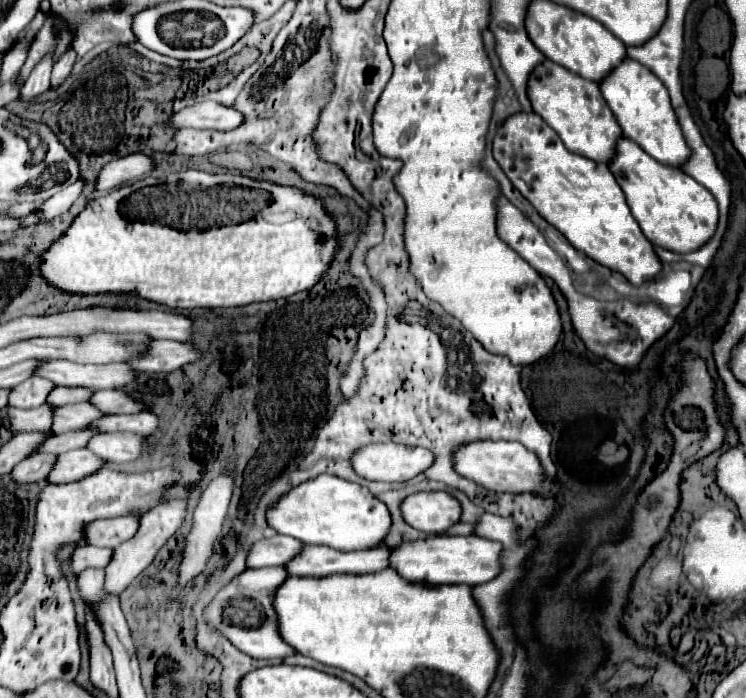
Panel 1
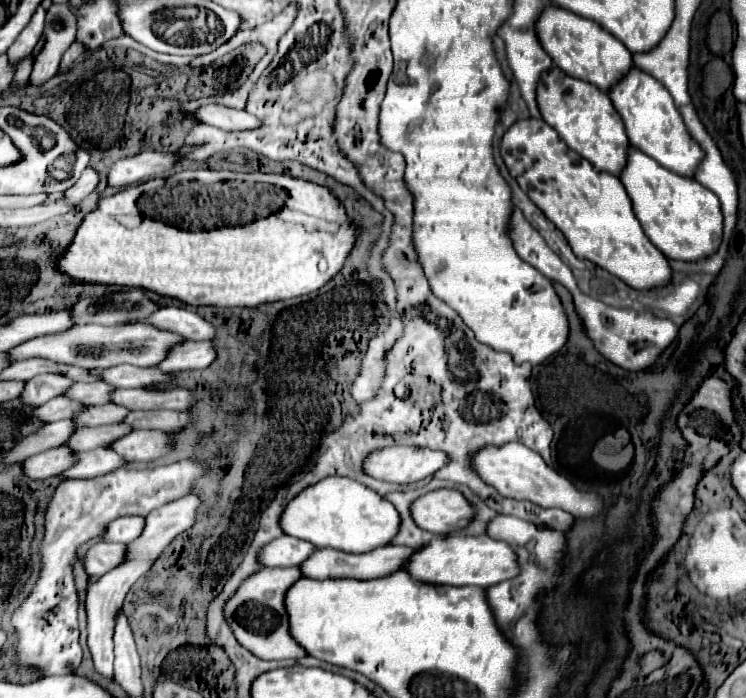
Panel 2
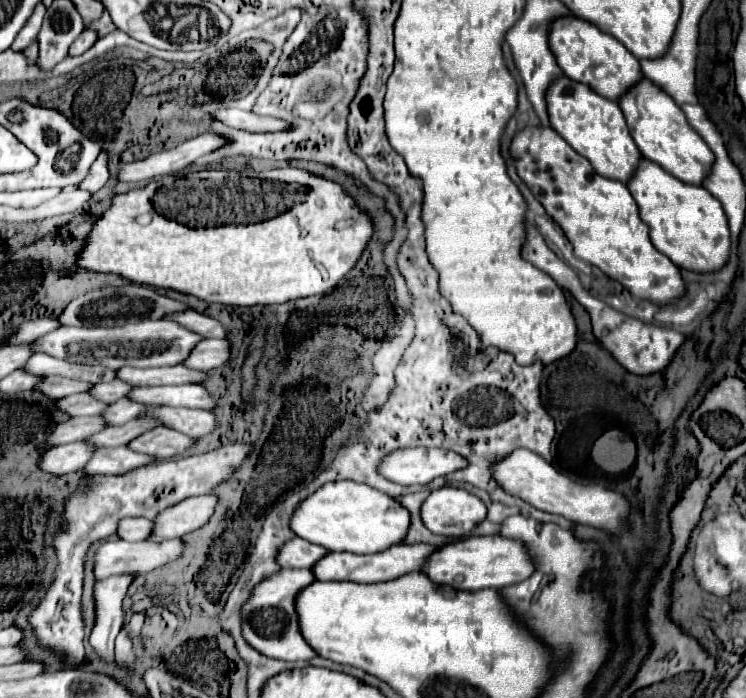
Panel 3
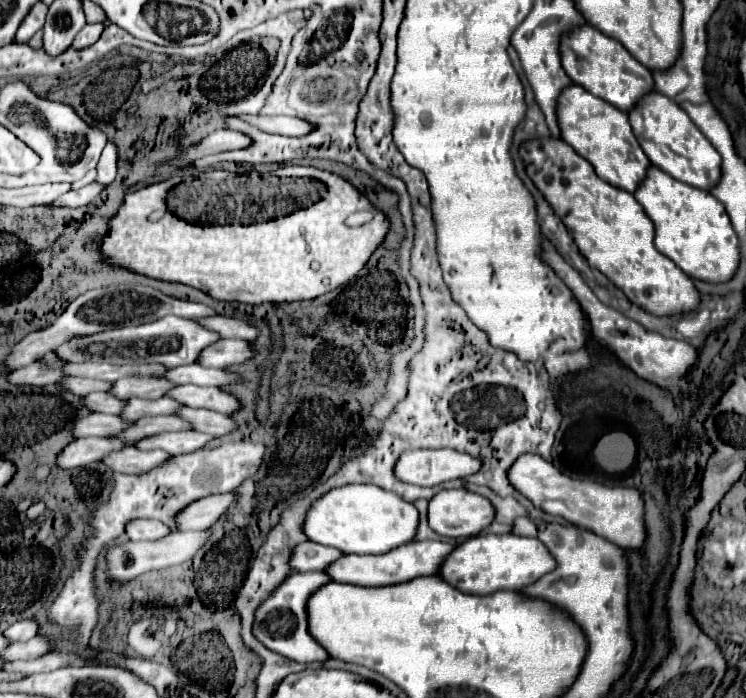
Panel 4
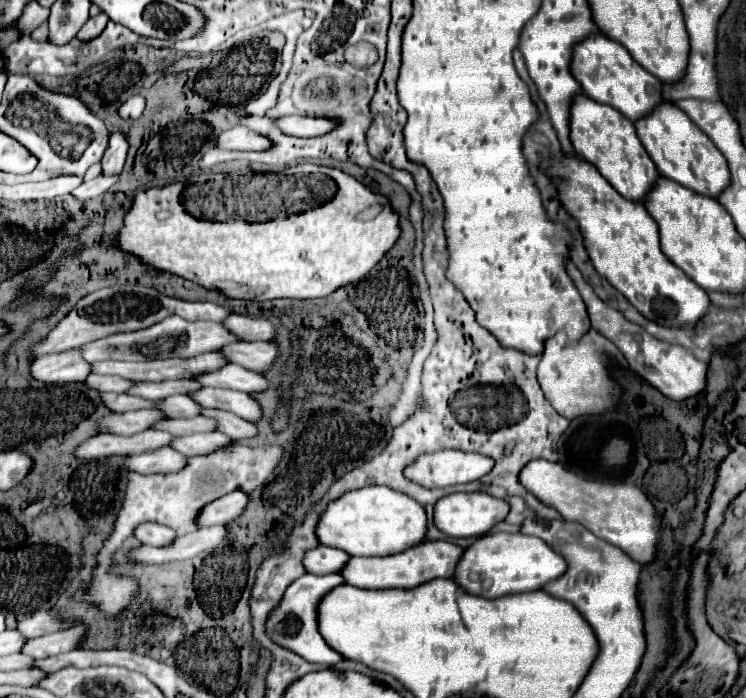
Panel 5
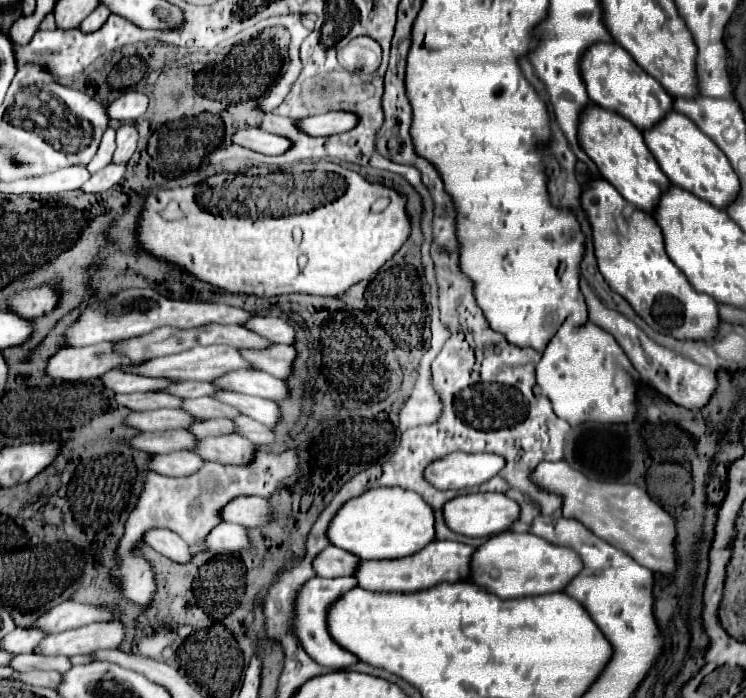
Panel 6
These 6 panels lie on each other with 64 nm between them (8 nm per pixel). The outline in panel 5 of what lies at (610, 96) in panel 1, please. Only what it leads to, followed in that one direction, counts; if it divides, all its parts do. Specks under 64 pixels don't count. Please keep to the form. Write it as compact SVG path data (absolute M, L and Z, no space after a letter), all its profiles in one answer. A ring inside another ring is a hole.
M664 102L660 106L662 108L656 108L656 112L652 112L652 116L644 116L644 120L634 122L636 134L642 142L642 146L646 148L648 156L654 160L654 164L662 176L666 176L686 188L692 188L698 194L716 198L718 190L726 188L730 184L730 180L728 180L730 172L728 172L726 158L712 144L712 140L704 132L700 132L700 128L696 128L696 124L692 124L692 120L688 120L688 116L684 112L680 112L680 108L676 108L676 104Z

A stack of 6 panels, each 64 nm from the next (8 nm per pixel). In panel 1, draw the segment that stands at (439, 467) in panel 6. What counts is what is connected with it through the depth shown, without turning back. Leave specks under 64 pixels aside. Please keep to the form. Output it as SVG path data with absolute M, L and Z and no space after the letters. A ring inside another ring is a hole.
M368 444L352 454L352 470L376 482L404 482L432 464L432 452L404 444Z

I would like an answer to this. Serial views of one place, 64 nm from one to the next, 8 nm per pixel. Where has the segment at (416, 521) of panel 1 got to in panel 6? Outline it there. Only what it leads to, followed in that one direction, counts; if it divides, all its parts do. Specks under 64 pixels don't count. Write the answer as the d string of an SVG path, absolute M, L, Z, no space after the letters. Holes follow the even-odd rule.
M466 494L466 496L456 496L452 500L448 500L442 506L442 516L446 526L462 536L468 538L488 538L494 534L504 532L516 518L518 518L518 504L514 500L510 500L504 494Z

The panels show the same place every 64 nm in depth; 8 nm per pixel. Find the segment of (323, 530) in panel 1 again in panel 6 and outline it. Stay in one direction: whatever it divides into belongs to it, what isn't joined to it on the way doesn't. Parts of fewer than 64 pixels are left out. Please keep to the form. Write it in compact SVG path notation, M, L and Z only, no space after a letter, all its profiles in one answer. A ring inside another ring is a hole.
M372 488L338 508L328 524L326 538L362 560L390 560L420 552L434 540L432 508L416 494L402 488Z

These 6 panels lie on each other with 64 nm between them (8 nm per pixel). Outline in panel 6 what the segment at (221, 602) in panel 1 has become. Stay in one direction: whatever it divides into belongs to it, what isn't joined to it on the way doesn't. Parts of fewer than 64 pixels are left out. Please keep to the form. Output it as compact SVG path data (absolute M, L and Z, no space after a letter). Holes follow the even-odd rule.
M312 576L310 580L306 580L294 598L294 620L292 620L292 632L298 638L300 646L304 648L304 652L318 664L326 666L326 668L334 668L334 670L342 670L350 664L356 664L358 658L350 652L346 652L344 648L340 648L328 634L326 628L326 612L328 606L340 598L344 592L348 592L350 588L356 586L356 580L352 580L352 576L340 576L340 578L320 578L320 576Z

